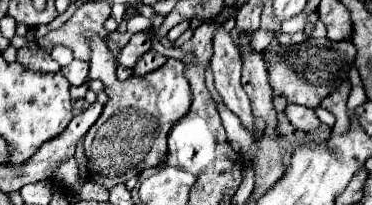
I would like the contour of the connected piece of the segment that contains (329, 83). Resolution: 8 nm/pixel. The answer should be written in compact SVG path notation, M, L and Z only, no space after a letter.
M314 39L300 45L280 45L272 41L270 47L264 51L264 59L270 61L270 85L278 89L278 93L286 93L290 103L320 107L322 99L328 97L340 83L348 81L348 71L356 59L356 47L352 41L330 41L330 39Z

